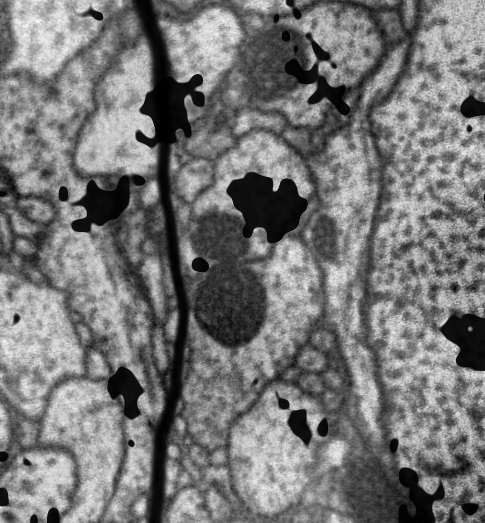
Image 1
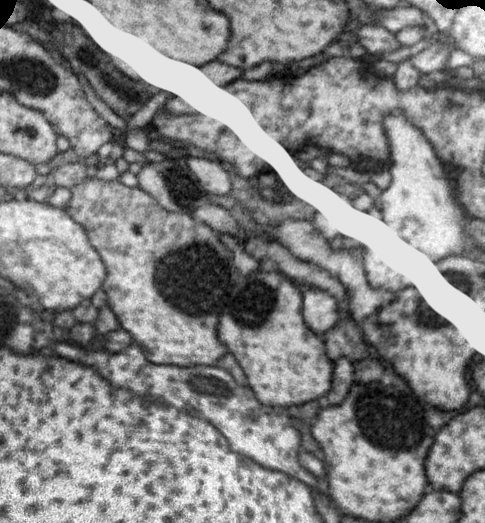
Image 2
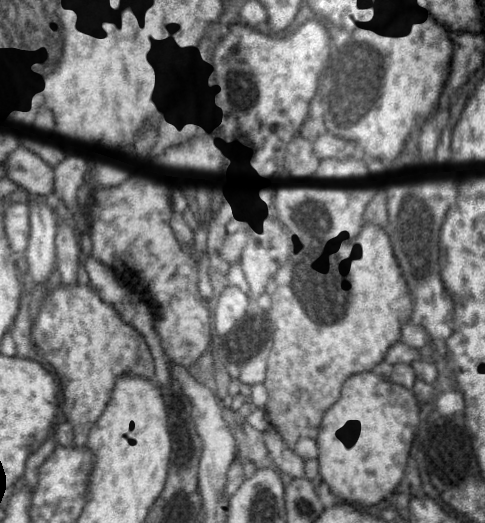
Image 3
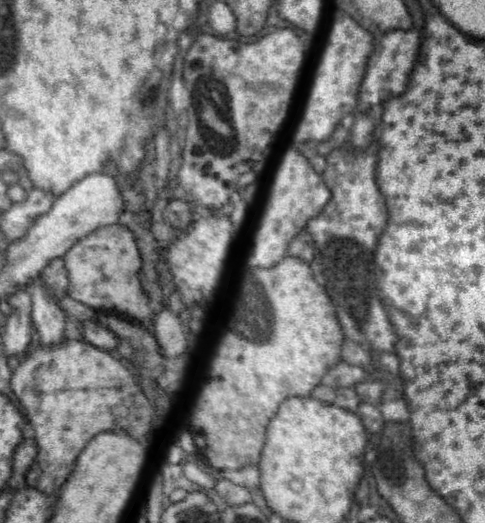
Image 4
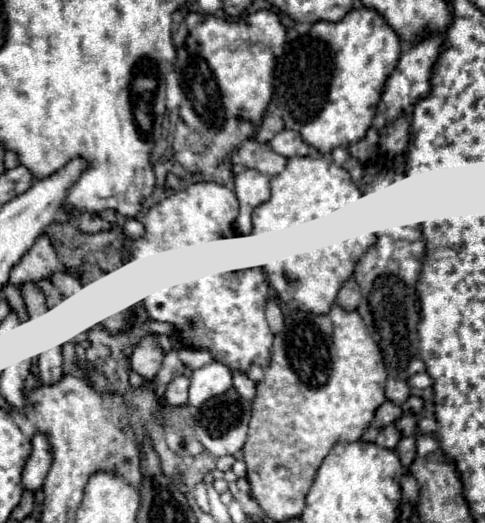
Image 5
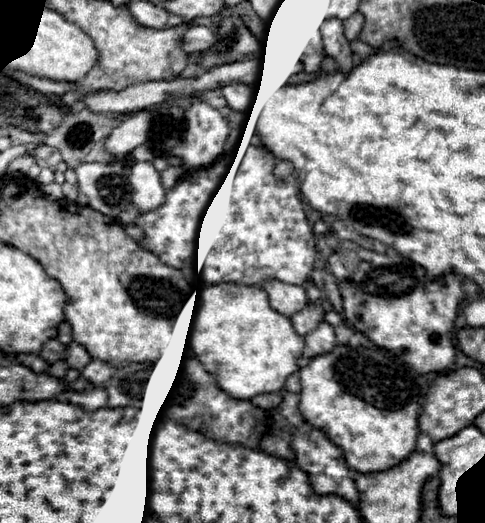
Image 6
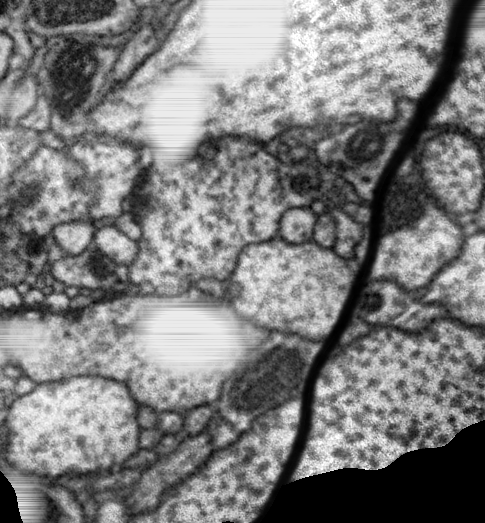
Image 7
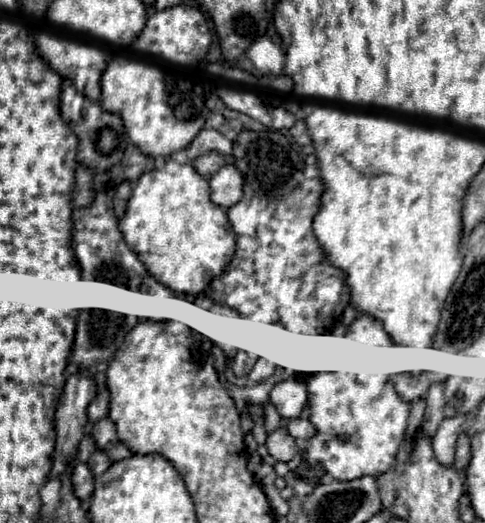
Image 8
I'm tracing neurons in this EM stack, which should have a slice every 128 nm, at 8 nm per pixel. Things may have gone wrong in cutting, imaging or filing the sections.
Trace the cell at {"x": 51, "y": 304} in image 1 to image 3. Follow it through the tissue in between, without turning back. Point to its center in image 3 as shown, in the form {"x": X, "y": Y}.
{"x": 86, "y": 342}

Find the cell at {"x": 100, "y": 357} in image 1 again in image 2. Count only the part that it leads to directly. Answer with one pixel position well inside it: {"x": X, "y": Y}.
{"x": 215, "y": 74}

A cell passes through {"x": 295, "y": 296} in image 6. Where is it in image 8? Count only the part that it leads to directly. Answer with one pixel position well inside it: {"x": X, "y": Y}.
{"x": 225, "y": 187}

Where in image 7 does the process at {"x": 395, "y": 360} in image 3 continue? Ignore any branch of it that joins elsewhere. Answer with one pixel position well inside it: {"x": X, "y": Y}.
{"x": 170, "y": 423}

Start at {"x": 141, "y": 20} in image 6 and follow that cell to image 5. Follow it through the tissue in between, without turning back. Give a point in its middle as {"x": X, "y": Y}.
{"x": 37, "y": 469}

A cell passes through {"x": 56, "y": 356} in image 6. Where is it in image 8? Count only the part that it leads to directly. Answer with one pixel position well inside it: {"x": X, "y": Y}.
{"x": 98, "y": 463}

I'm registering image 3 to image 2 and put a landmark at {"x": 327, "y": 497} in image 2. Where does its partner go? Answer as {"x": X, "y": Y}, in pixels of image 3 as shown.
{"x": 451, "y": 91}

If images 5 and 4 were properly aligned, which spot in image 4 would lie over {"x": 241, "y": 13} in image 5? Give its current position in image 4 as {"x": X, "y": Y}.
{"x": 256, "y": 40}

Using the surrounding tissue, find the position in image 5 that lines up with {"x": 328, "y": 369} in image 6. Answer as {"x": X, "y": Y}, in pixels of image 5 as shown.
{"x": 312, "y": 135}

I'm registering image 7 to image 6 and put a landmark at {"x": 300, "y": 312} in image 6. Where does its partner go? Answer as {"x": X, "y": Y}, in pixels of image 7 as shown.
{"x": 321, "y": 221}

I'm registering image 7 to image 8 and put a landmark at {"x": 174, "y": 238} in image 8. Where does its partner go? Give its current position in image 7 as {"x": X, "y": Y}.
{"x": 277, "y": 300}

